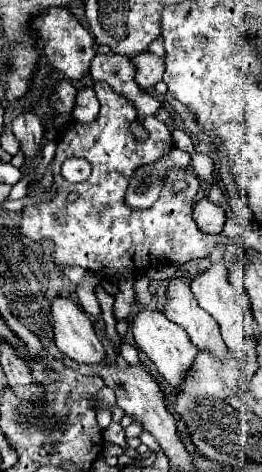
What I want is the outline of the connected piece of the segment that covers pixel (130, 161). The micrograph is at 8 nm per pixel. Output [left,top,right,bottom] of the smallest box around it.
[20,83,222,279]

